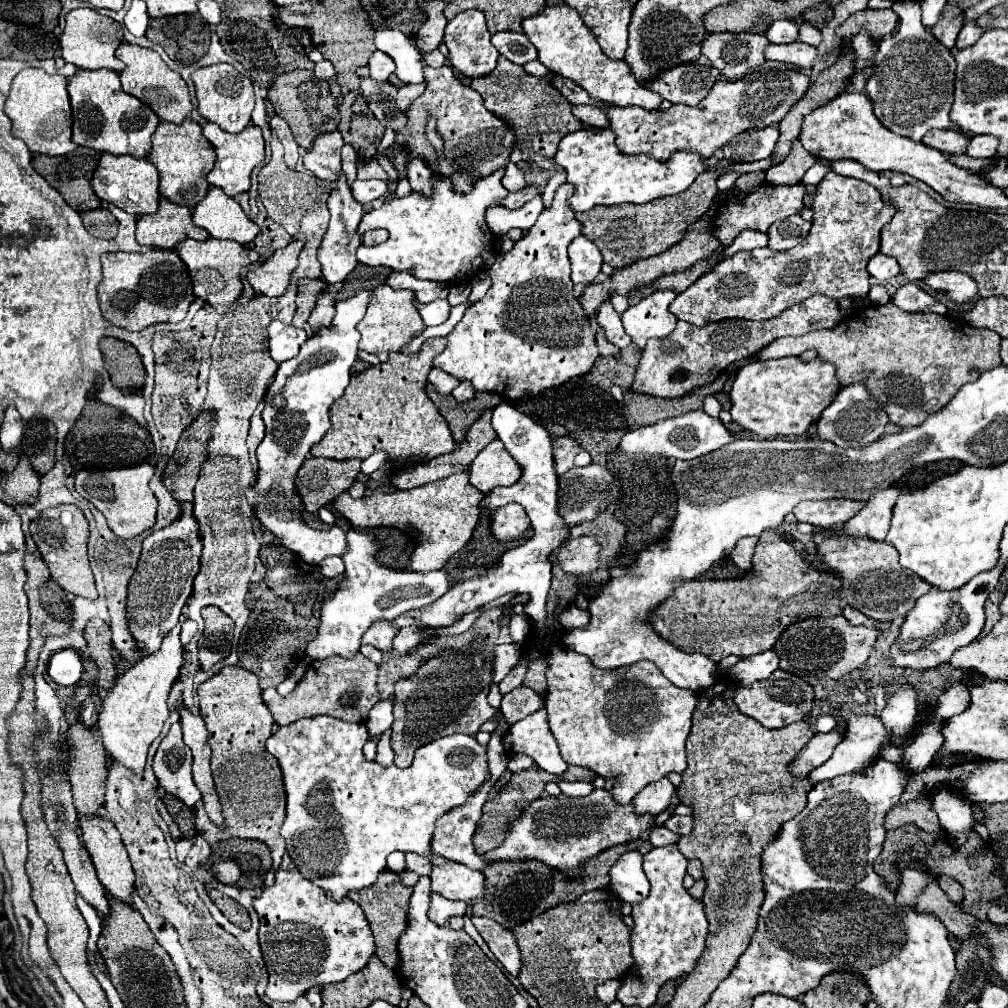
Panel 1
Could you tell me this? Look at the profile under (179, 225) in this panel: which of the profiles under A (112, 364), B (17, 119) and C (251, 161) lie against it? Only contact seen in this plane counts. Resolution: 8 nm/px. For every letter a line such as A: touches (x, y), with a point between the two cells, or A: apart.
A: apart
B: apart
C: apart

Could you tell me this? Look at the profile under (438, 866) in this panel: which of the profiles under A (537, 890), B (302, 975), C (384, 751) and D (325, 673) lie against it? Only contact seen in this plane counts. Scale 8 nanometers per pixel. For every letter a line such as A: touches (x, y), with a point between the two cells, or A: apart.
A: touches (484, 889)
B: touches (319, 886)
C: touches (382, 764)
D: touches (323, 715)

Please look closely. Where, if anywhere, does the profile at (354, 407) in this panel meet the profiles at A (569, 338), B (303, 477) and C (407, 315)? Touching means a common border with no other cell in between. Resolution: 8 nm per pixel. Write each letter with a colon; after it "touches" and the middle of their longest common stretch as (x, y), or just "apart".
A: touches (441, 351)
B: touches (336, 458)
C: touches (388, 354)

